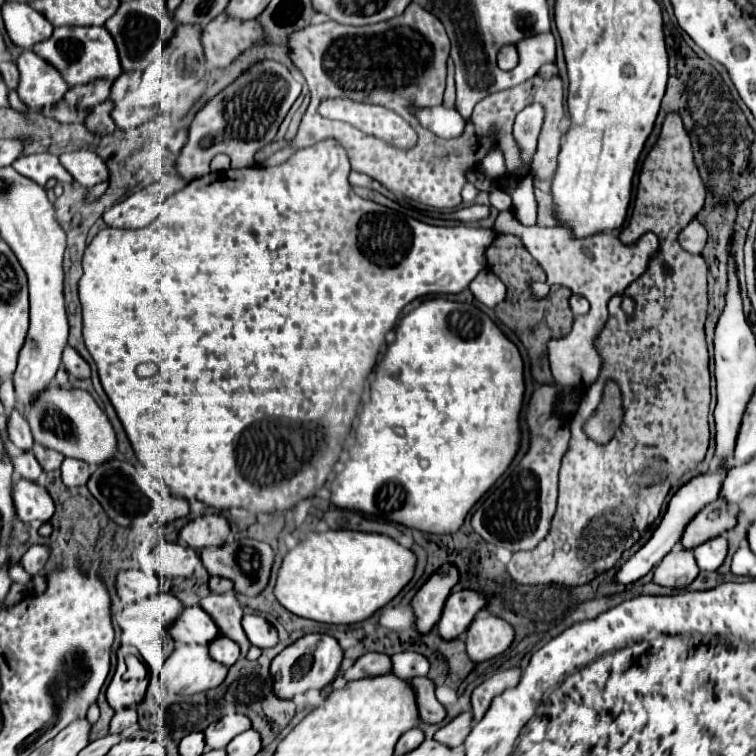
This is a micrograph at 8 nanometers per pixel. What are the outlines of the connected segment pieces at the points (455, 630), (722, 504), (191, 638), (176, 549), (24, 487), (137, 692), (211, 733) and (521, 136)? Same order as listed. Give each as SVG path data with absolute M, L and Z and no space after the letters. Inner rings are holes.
M462 589L456 591L448 597L442 617L438 621L438 633L444 639L454 639L460 637L470 623L474 621L476 613L486 607L486 599L482 597L480 591L470 591L470 589Z
M718 497L710 505L706 505L684 529L684 535L680 539L680 545L684 549L694 549L708 539L714 539L722 535L724 531L736 527L738 515L730 509L728 501Z
M198 605L188 607L178 615L178 621L174 621L168 627L168 633L174 641L182 643L198 643L208 645L212 639L218 637L218 627L214 627L214 621L206 611L202 611Z
M160 541L152 551L152 567L160 577L188 577L198 563L198 553L180 543Z
M26 479L14 485L14 503L18 519L24 523L48 523L54 515L54 501L48 491L42 485L30 483Z
M124 647L118 649L118 665L116 665L116 673L106 689L106 701L112 709L122 709L122 707L136 707L146 693L148 687L148 677L138 681L138 679L128 679L124 681L122 675L126 671L126 663L124 663L124 655L130 653Z
M226 715L220 721L212 723L206 727L204 735L206 735L206 745L210 749L224 749L236 735L248 731L252 727L250 719L246 719L246 715Z
M532 103L522 109L516 115L514 121L514 139L518 141L522 149L522 161L530 161L534 151L536 151L536 141L540 135L544 123L544 108L538 103Z

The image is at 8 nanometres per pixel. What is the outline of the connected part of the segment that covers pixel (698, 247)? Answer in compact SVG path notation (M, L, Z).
M698 219L690 221L688 227L680 233L680 245L688 253L702 253L706 241L708 241L708 231L702 227L702 223Z

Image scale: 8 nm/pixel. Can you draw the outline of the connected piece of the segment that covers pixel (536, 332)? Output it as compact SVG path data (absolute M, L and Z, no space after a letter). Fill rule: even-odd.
M508 233L496 235L496 239L492 241L492 245L486 251L486 257L488 257L490 271L496 273L502 279L502 283L508 287L506 299L494 307L496 317L504 325L508 325L520 337L524 347L528 349L528 357L530 357L534 379L538 383L552 383L546 343L550 339L560 339L560 337L568 335L570 329L572 329L574 315L572 315L570 305L568 305L568 299L572 295L570 289L566 289L562 285L552 285L550 293L544 299L534 299L530 285L534 281L546 281L546 275L544 275L544 269L528 253L528 249L522 245L520 237L516 237L516 235L508 235Z

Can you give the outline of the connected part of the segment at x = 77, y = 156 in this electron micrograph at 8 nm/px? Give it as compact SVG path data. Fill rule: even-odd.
M70 151L60 155L60 163L66 167L66 171L82 185L82 187L94 187L96 183L110 177L108 167L94 151Z

